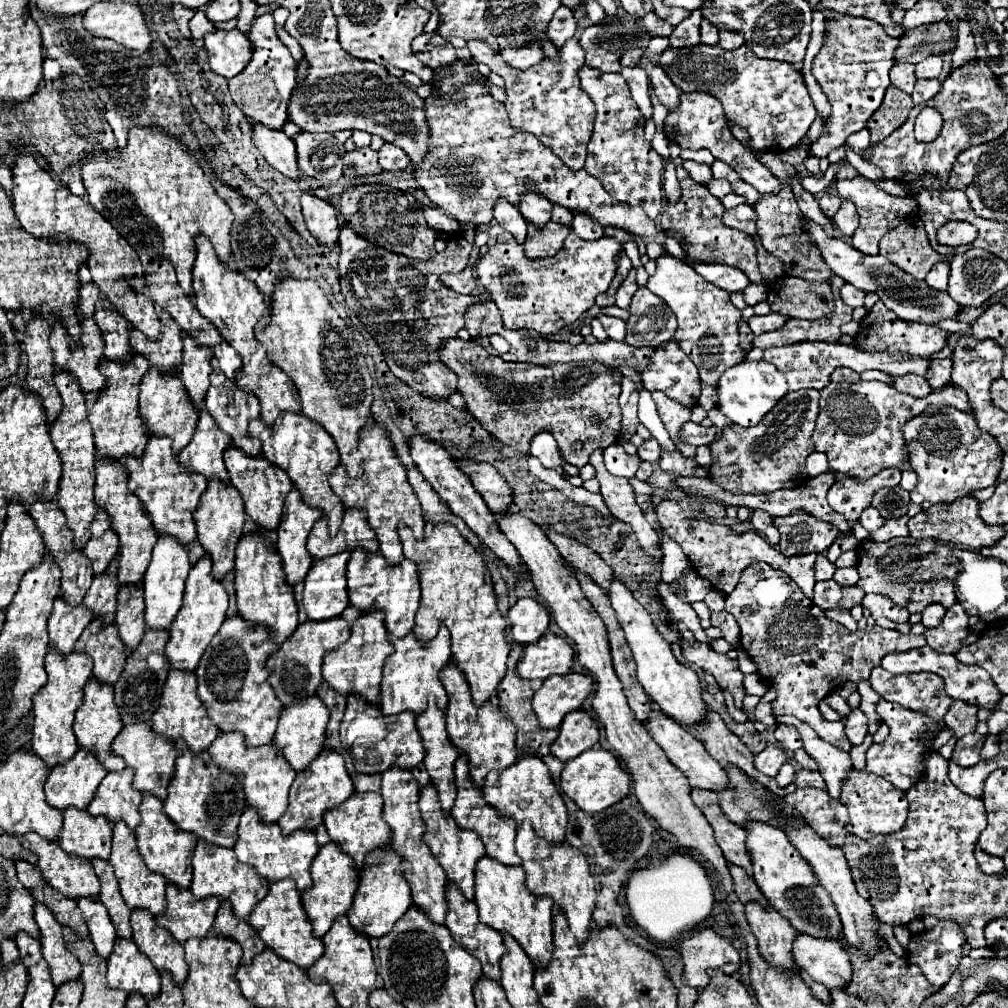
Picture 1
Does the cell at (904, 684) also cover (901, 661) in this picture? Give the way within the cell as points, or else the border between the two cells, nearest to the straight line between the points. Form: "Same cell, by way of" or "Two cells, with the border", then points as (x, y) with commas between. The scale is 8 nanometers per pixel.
Two cells, with the border (880, 665), (884, 670), (895, 675), (937, 674), (944, 679), (945, 691), (953, 700)

